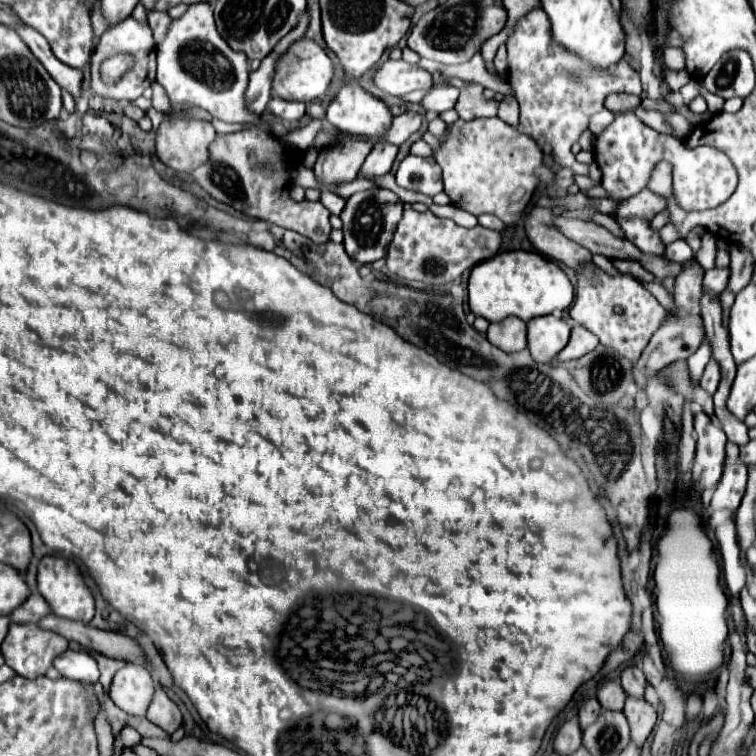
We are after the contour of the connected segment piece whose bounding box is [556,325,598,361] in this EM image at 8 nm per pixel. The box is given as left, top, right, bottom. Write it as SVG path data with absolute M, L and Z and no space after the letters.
M574 325L572 327L572 335L568 345L556 355L558 361L570 361L570 359L580 359L582 355L594 351L594 347L598 345L598 337L594 337L588 329Z

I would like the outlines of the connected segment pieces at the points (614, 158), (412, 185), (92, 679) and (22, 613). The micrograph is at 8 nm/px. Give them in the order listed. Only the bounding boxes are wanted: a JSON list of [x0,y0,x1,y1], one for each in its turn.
[[594,111,738,211],[396,155,442,197],[54,649,100,683],[10,593,50,623]]

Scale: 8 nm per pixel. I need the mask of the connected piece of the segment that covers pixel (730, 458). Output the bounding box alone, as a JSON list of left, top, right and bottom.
[710,443,748,513]

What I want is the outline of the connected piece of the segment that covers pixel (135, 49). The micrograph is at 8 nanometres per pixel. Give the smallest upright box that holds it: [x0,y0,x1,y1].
[90,17,156,103]

